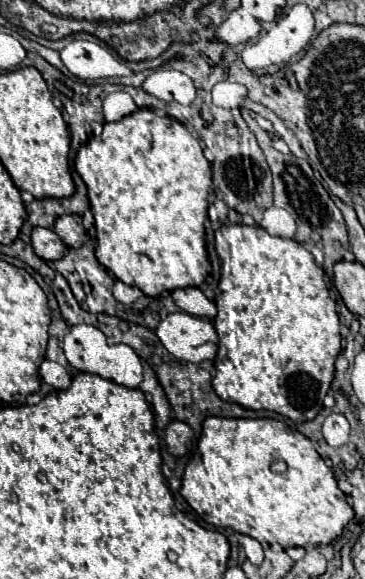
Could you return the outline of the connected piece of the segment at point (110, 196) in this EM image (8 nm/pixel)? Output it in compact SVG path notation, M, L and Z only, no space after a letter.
M143 108L137 110L129 116L125 116L119 122L113 124L103 124L103 132L99 136L91 137L87 144L83 144L75 156L75 170L83 178L87 186L89 202L91 202L91 212L95 216L95 228L97 228L97 260L115 274L117 280L129 286L141 288L147 296L159 296L165 290L175 290L175 288L187 288L187 286L199 286L203 284L207 276L207 252L205 252L205 221L208 218L208 198L211 190L211 164L203 156L203 148L199 144L199 138L193 136L181 122L177 122L171 116L159 116L157 112Z

